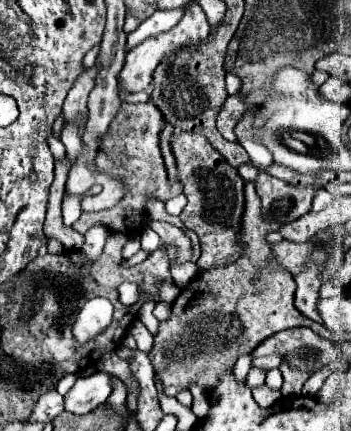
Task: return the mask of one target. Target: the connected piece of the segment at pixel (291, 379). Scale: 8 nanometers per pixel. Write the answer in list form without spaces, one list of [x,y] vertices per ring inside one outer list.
[[[286,363],[280,365],[280,371],[282,371],[282,377],[284,377],[284,385],[282,385],[282,395],[284,397],[298,397],[302,395],[302,387],[306,383],[306,379],[310,377],[310,373],[302,373],[302,371],[296,371],[292,367],[288,367]]]

